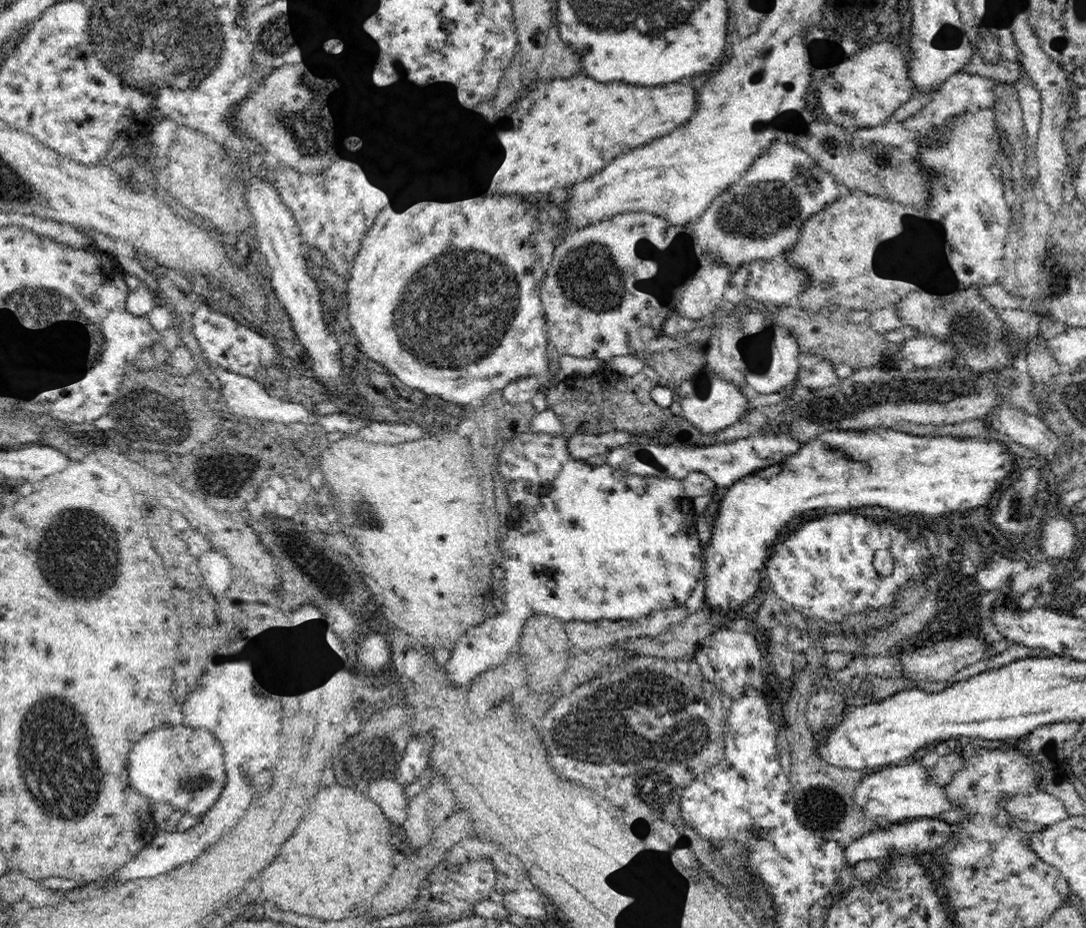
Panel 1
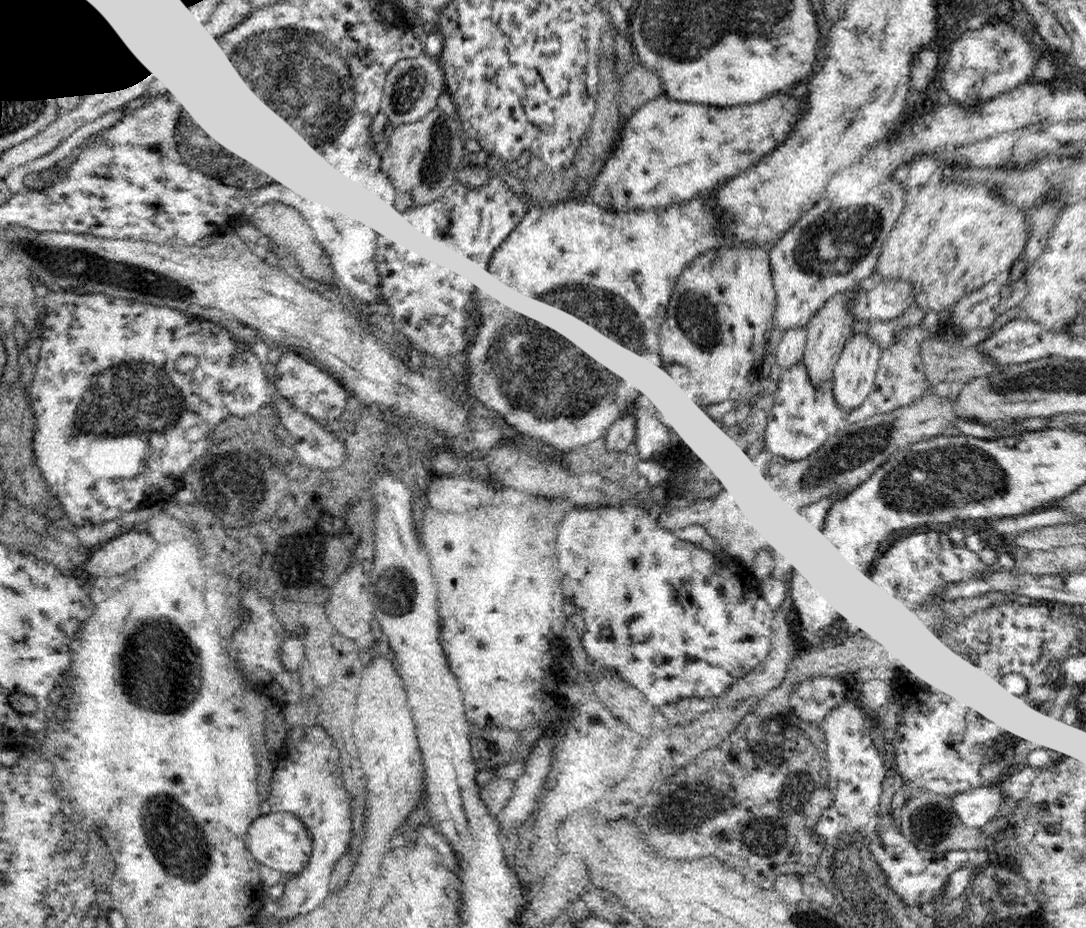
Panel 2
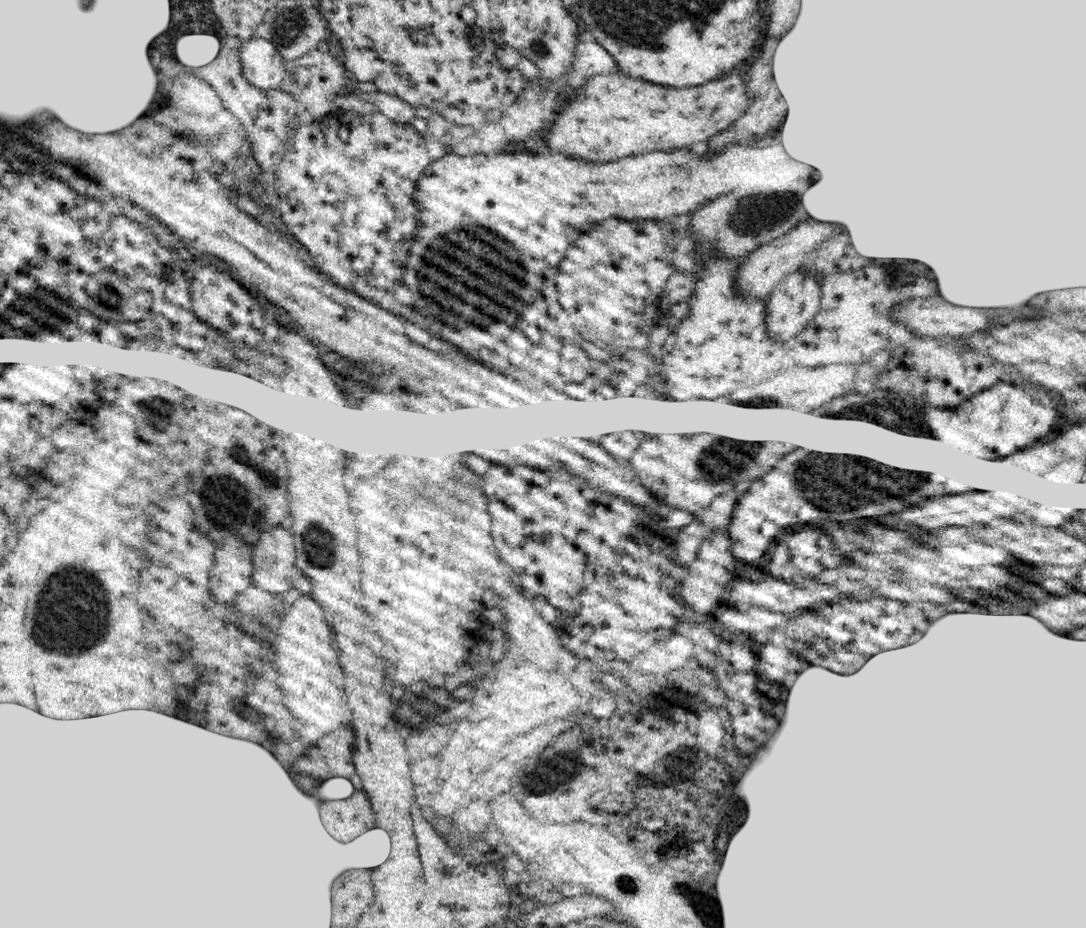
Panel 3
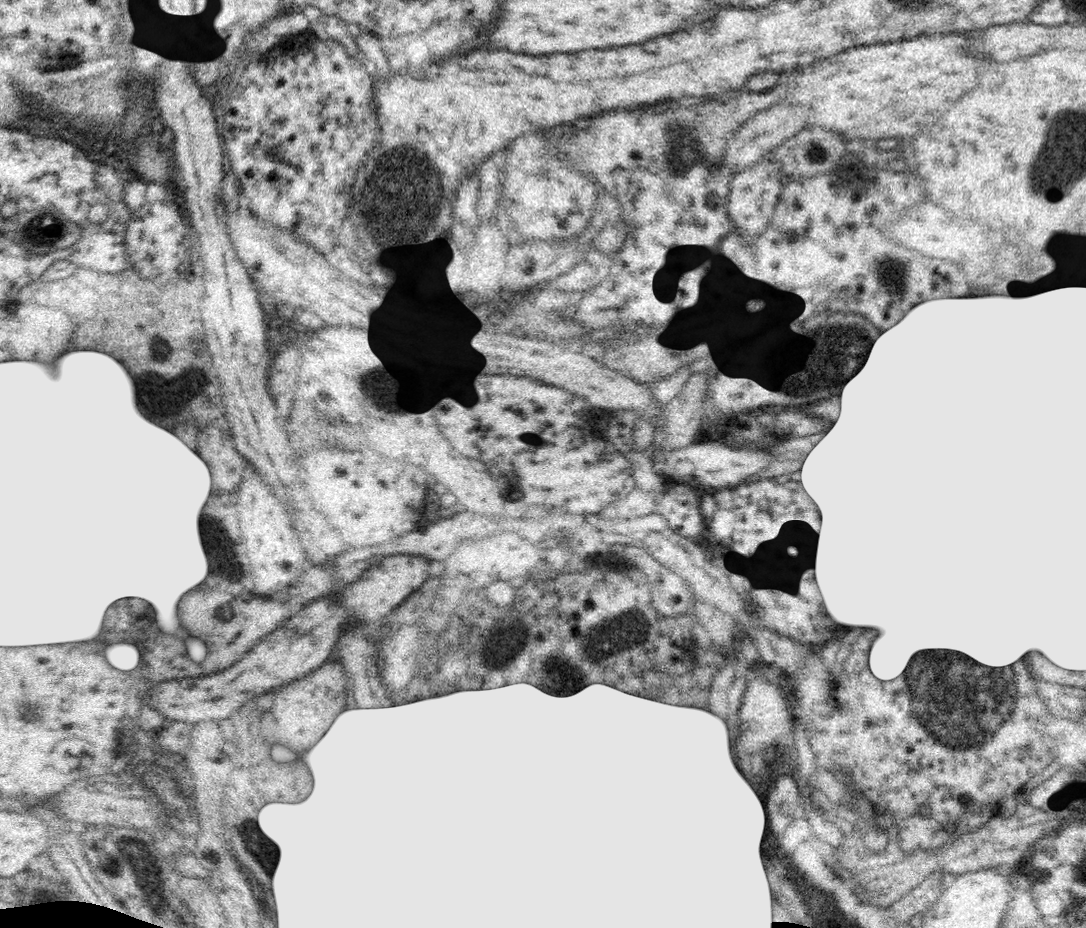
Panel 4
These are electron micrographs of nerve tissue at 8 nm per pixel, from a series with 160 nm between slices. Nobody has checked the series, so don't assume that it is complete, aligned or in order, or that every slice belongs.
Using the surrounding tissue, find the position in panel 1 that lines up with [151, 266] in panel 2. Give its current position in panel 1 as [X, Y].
[60, 181]

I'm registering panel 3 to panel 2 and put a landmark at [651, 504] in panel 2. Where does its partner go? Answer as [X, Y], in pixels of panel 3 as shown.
[573, 453]

